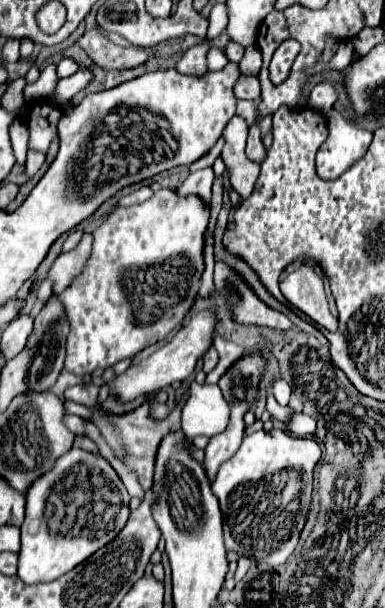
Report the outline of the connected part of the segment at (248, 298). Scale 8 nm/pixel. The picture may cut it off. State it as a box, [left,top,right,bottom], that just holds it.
[234,280,294,330]

